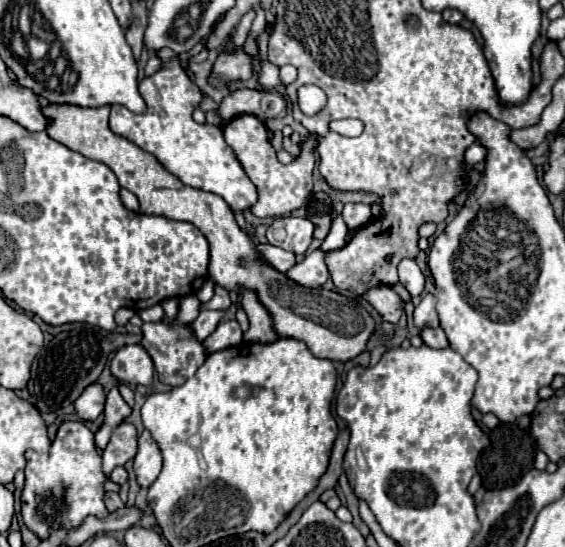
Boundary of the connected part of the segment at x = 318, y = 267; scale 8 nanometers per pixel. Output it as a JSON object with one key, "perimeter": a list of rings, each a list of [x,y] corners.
{"perimeter":[[[320,249],[312,251],[302,263],[296,263],[292,269],[288,269],[286,277],[298,285],[310,287],[310,289],[324,285],[328,279],[328,269],[324,263],[324,251],[320,251]]]}

